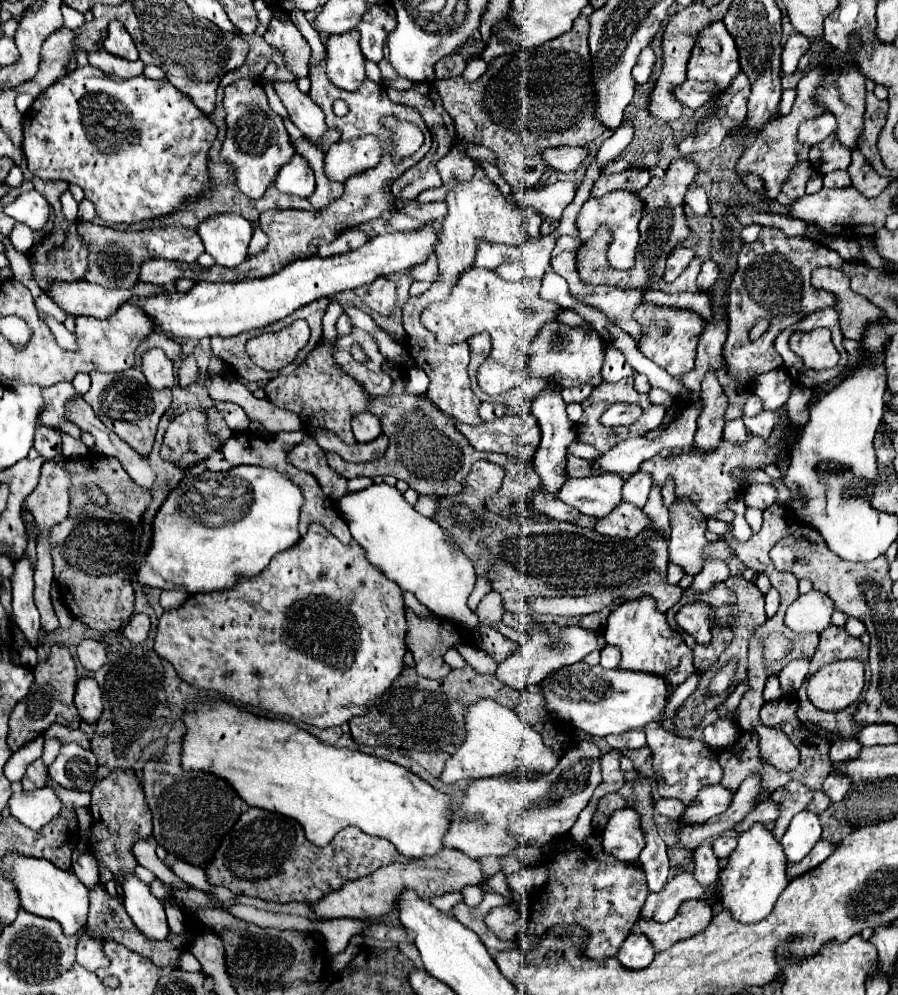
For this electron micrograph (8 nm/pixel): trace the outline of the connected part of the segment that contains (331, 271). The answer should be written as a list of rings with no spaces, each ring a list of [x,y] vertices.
[[[442,220],[426,224],[416,232],[396,232],[384,234],[368,240],[364,246],[330,258],[306,258],[296,260],[282,268],[278,274],[260,280],[242,280],[230,284],[208,284],[196,282],[190,292],[172,292],[172,296],[136,298],[130,304],[140,304],[144,312],[156,320],[162,332],[186,338],[212,338],[212,336],[236,336],[240,332],[266,328],[276,320],[290,316],[296,308],[302,308],[318,298],[328,298],[342,290],[354,290],[358,286],[370,284],[378,276],[388,276],[394,272],[404,272],[410,266],[422,264],[434,254],[434,244],[438,238],[438,226]]]

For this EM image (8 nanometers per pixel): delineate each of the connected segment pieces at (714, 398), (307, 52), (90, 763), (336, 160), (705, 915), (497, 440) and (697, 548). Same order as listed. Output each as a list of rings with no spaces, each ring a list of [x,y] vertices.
[[[708,372],[702,382],[702,412],[696,420],[698,430],[694,436],[692,448],[698,452],[710,452],[722,440],[724,428],[724,410],[726,410],[726,396],[718,378]]]
[[[274,12],[274,18],[264,34],[264,40],[270,46],[274,46],[278,52],[282,52],[284,64],[294,74],[296,80],[308,76],[308,62],[310,62],[312,50],[290,20],[286,22],[280,20],[280,12]]]
[[[72,742],[60,748],[60,754],[48,768],[48,774],[62,788],[90,792],[96,782],[96,770],[98,766],[92,750],[84,750]]]
[[[362,136],[350,142],[338,142],[332,144],[324,156],[324,168],[326,168],[326,176],[332,182],[346,182],[350,176],[360,174],[372,166],[376,166],[380,162],[380,142],[374,136]]]
[[[690,899],[680,904],[676,916],[670,922],[658,924],[652,920],[638,920],[638,928],[644,936],[648,936],[648,940],[652,940],[656,952],[662,952],[680,940],[696,936],[708,926],[710,920],[712,908],[706,904],[706,900]]]
[[[532,412],[502,416],[478,428],[458,422],[458,430],[468,438],[472,448],[506,454],[522,462],[532,462],[532,456],[540,444],[540,428]]]
[[[676,498],[670,506],[670,528],[668,560],[680,566],[684,574],[694,576],[704,566],[702,552],[708,544],[704,538],[706,518],[688,498]]]

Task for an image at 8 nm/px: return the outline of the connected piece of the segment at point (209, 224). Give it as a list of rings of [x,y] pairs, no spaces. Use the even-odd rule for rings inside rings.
[[[220,214],[204,220],[198,234],[206,252],[224,268],[234,268],[248,256],[254,226],[238,214]]]

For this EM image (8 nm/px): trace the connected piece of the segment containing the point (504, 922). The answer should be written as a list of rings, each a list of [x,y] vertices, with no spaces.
[[[500,906],[500,908],[492,908],[486,918],[484,924],[488,926],[490,932],[494,932],[500,940],[514,940],[518,936],[518,932],[524,928],[524,920],[518,918],[516,910],[512,906]]]

